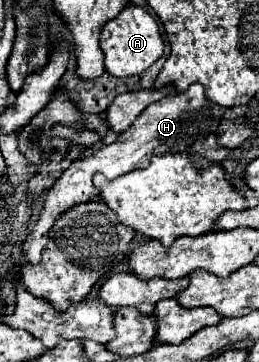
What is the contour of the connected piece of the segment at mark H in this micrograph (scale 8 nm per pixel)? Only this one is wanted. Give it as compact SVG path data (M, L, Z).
M191 84L191 88L183 94L173 94L173 96L165 96L159 102L151 104L151 108L147 108L143 112L143 116L139 116L131 128L123 134L119 134L119 138L111 144L105 144L103 148L97 148L89 154L79 156L63 174L61 178L51 186L47 200L43 204L39 222L35 224L31 236L23 242L23 254L27 258L27 262L37 264L41 260L41 250L45 248L47 242L47 234L55 222L55 218L69 210L71 206L79 204L79 202L89 202L95 200L99 196L97 188L91 182L91 176L95 172L105 174L109 180L127 174L131 170L137 168L147 168L149 160L153 154L165 154L165 152L187 152L197 140L207 138L209 134L215 134L221 120L223 120L223 110L221 106L209 102L205 98L205 90L201 84Z

